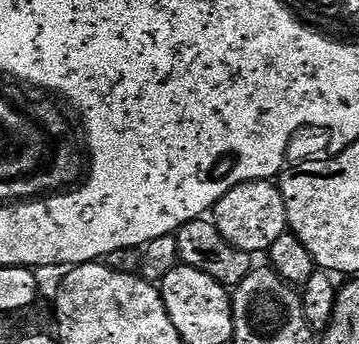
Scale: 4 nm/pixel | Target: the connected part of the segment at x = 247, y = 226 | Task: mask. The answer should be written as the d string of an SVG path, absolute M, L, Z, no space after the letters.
M270 179L249 181L229 189L214 205L213 222L234 247L248 253L270 252L271 246L289 231L283 195Z

